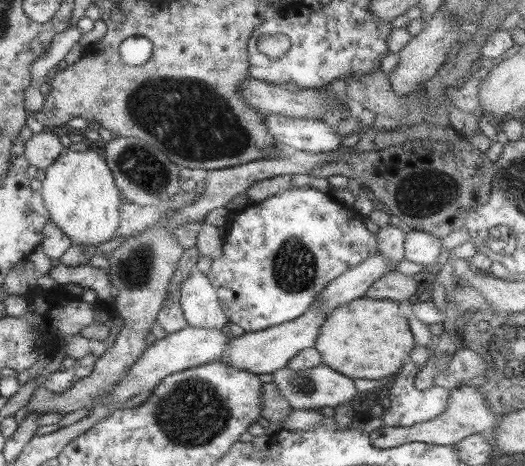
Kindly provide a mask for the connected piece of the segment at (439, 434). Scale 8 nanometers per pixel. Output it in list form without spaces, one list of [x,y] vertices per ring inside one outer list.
[[[471,382],[449,391],[448,403],[440,415],[410,427],[380,427],[368,435],[371,446],[374,448],[394,448],[408,442],[422,441],[438,446],[455,445],[465,436],[479,433],[488,434],[494,428],[499,415],[490,412],[490,408],[486,408],[486,396],[482,394],[480,388],[476,388],[476,383]]]

